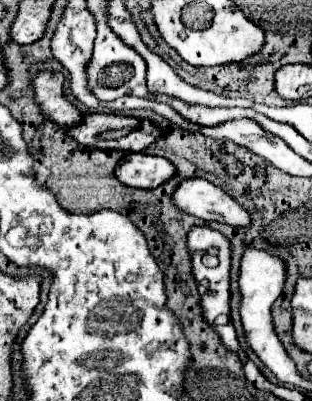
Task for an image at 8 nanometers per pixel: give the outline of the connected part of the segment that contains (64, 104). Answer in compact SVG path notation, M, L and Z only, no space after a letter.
M40 70L30 80L30 86L34 90L34 100L38 102L38 108L46 120L60 126L74 126L82 120L82 114L64 98L62 82L62 74Z

